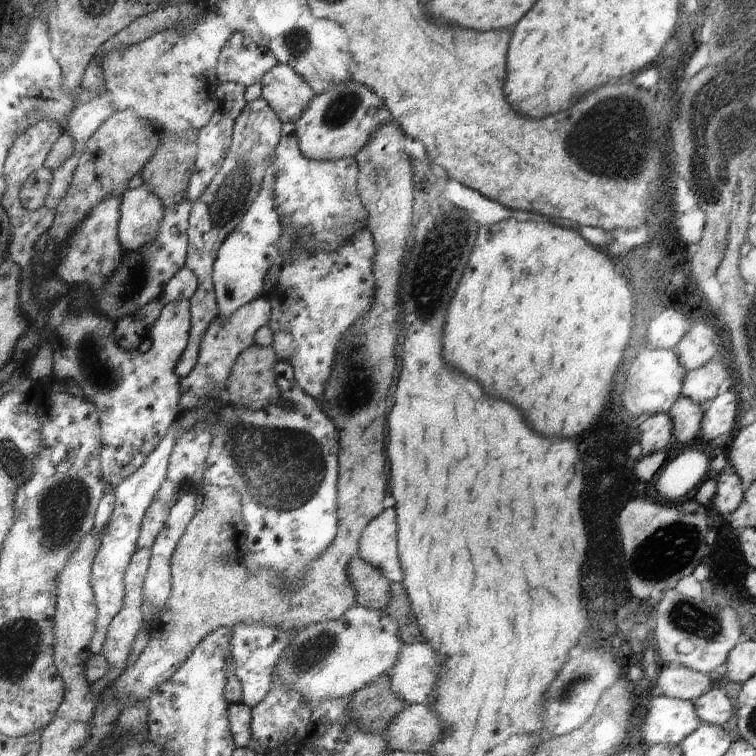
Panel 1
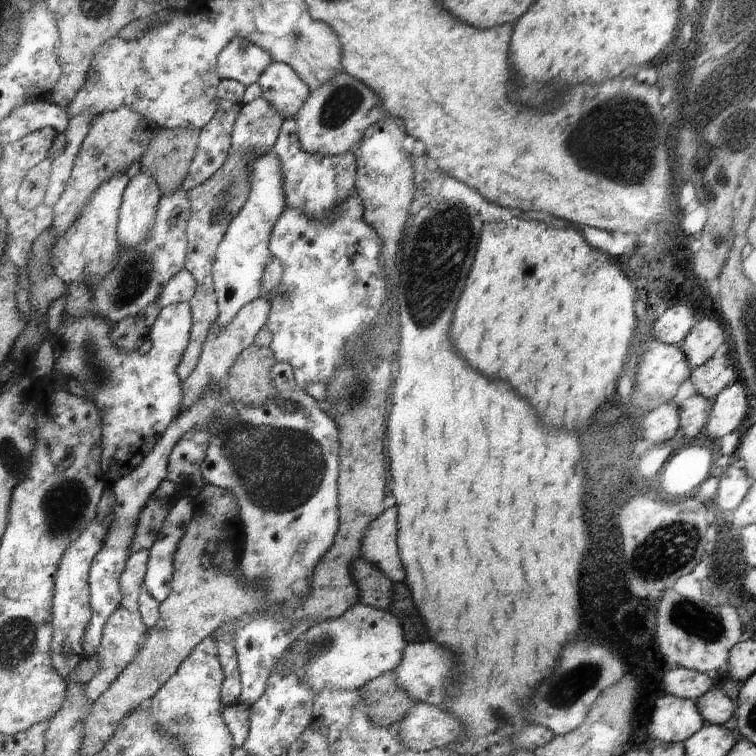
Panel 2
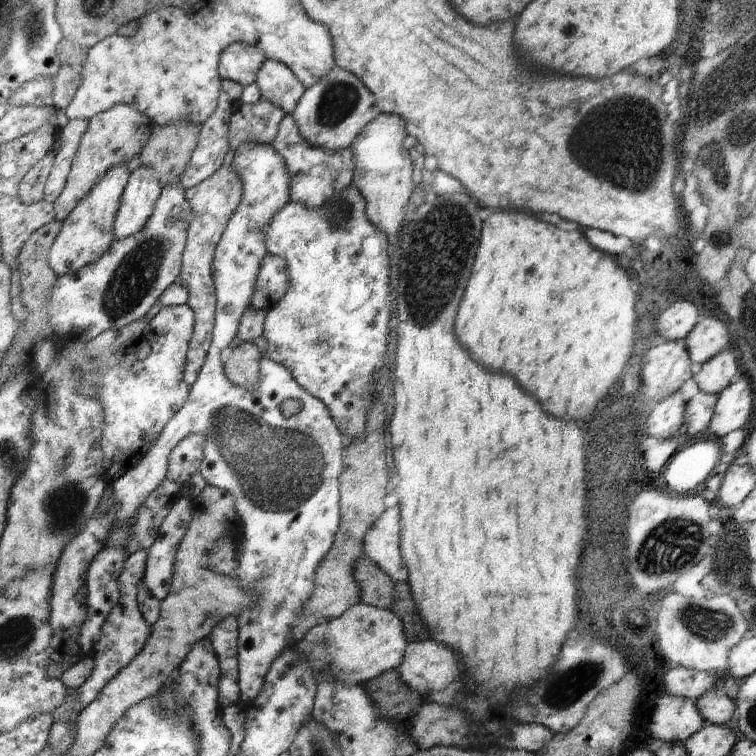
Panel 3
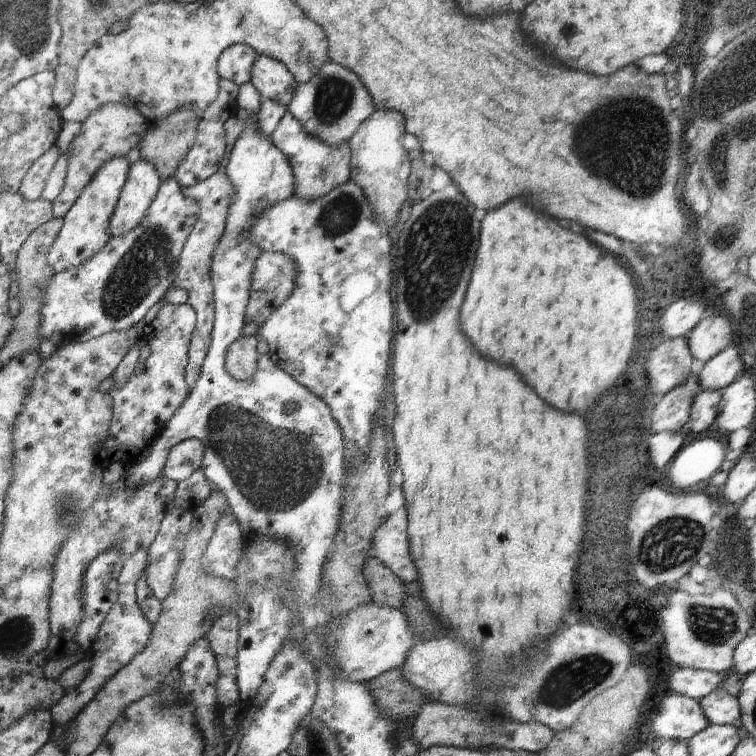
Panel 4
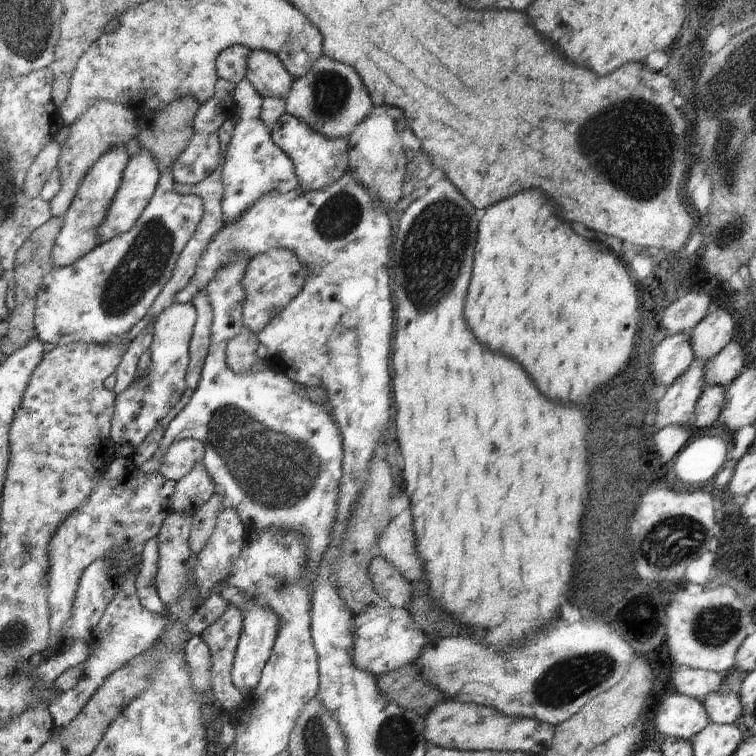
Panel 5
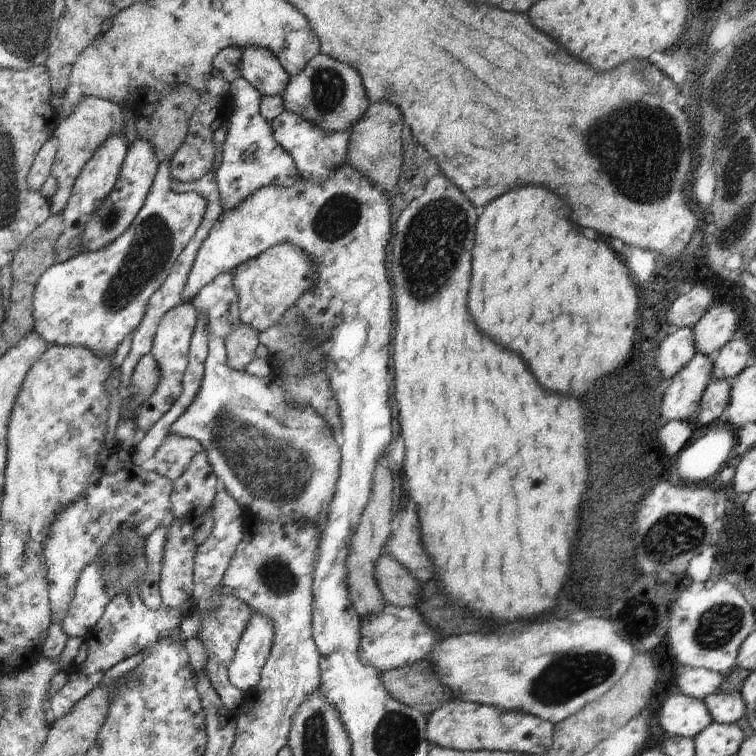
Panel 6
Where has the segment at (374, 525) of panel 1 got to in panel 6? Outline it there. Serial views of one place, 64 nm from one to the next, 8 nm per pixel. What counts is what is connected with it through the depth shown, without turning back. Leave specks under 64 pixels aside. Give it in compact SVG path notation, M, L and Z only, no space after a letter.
M404 512L402 522L399 522L396 531L391 532L383 550L397 563L404 565L417 581L429 581L432 577L432 564L430 558L424 556L420 530L414 524L418 524L416 512Z

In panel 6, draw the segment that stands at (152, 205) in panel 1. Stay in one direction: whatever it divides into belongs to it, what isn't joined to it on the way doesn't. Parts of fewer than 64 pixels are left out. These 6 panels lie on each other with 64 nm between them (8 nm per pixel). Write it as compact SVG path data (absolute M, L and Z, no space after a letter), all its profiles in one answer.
M137 136L137 139L131 145L128 145L127 149L128 152L121 166L115 187L102 201L97 212L93 212L94 216L87 222L87 227L84 229L83 238L81 239L80 253L103 249L123 232L126 232L144 206L148 193L151 191L159 165L152 145L147 140L140 139Z

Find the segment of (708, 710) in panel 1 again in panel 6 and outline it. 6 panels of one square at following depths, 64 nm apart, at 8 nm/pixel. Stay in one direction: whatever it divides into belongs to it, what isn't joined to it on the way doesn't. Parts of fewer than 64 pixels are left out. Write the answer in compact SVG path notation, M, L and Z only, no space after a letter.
M728 687L718 693L708 695L703 701L713 722L731 725L746 714L746 705L742 695L740 692L728 689Z

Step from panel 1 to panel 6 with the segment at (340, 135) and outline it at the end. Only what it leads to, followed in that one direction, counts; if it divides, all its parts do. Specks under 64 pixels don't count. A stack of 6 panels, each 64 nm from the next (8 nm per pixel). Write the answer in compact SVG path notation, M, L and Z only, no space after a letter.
M321 52L307 62L300 74L290 77L282 96L286 112L300 115L327 133L350 132L371 103L358 71Z

